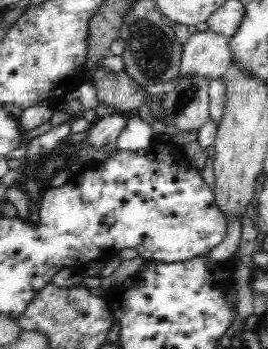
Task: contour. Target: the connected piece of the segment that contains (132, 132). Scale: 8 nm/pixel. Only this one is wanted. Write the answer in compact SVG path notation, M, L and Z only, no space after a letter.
M130 113L125 122L126 126L121 129L118 137L119 151L137 152L149 147L155 140L153 126L141 119L137 113Z

